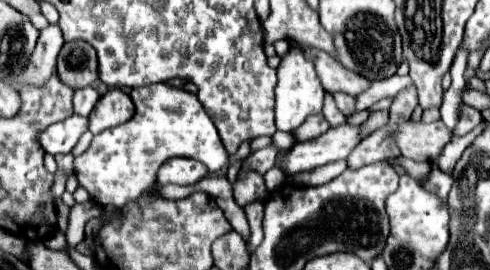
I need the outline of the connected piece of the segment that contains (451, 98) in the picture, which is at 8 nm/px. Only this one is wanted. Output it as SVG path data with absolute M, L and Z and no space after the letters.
M462 47L458 49L458 55L452 63L452 69L450 69L450 75L452 75L452 85L444 91L444 99L442 99L442 105L440 105L440 119L444 121L444 125L454 133L454 127L456 127L456 121L458 121L458 113L460 113L460 107L464 105L462 101L462 91L464 91L464 69L466 69L466 53L462 51Z

